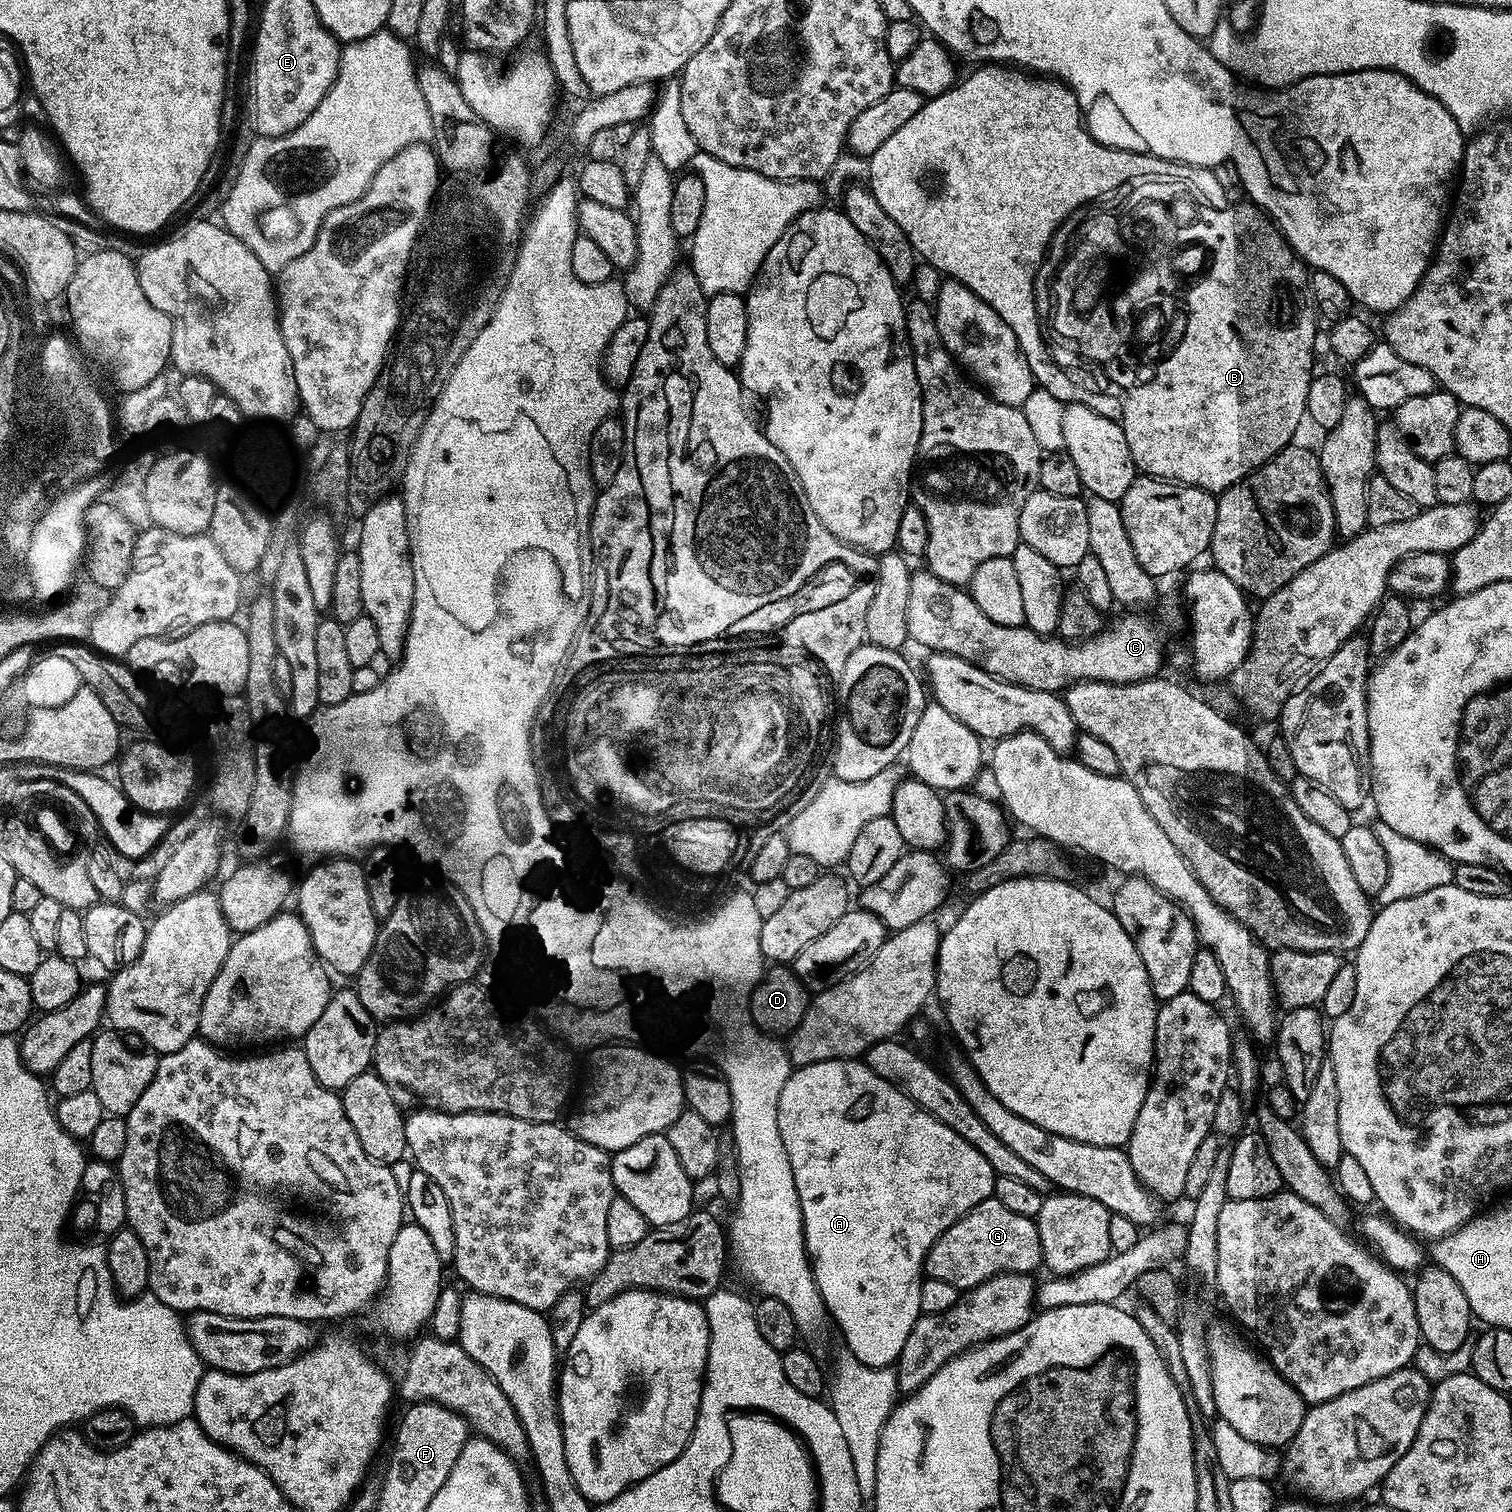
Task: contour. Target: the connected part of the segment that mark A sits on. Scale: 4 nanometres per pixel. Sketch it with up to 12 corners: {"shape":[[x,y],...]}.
{"shape":[[863,1059],[778,1130],[843,1347],[895,1365],[997,1174]]}

